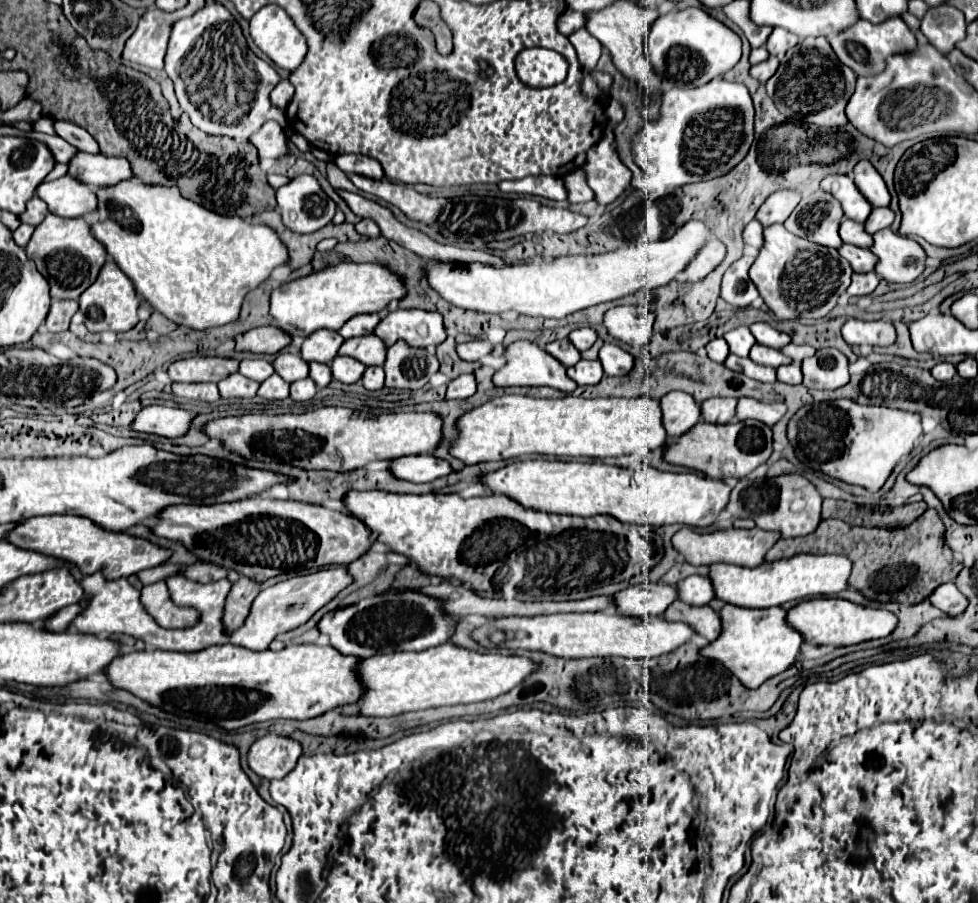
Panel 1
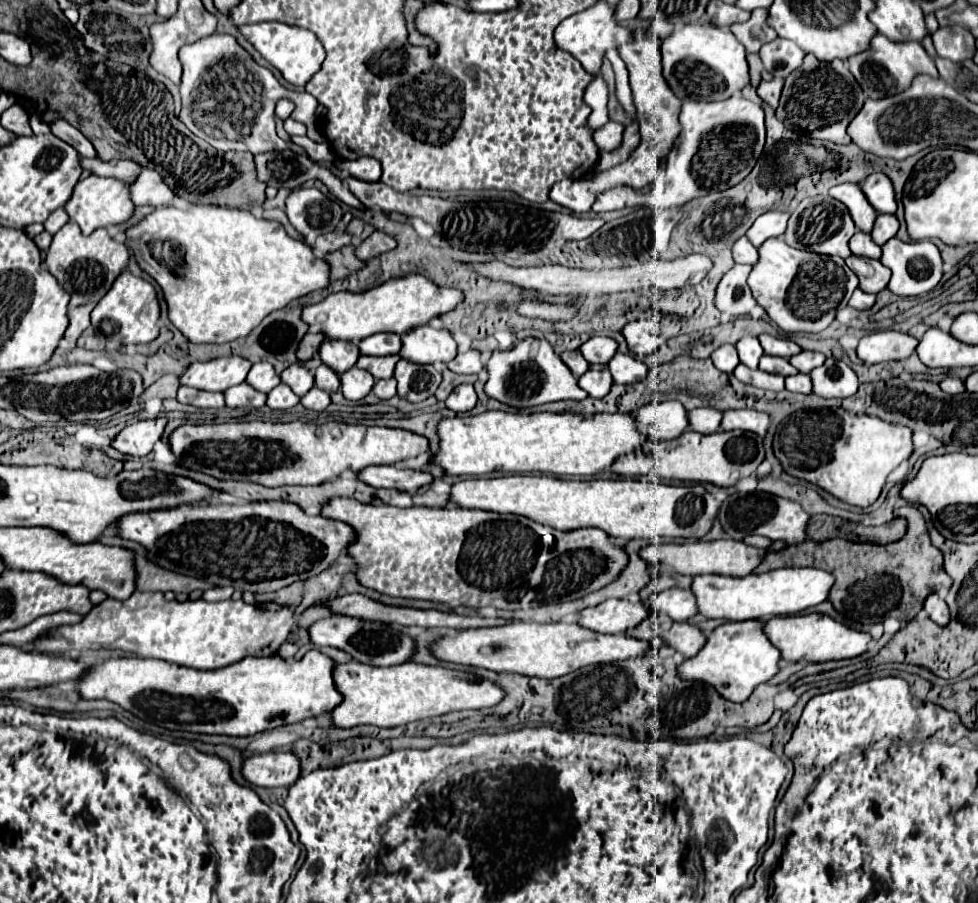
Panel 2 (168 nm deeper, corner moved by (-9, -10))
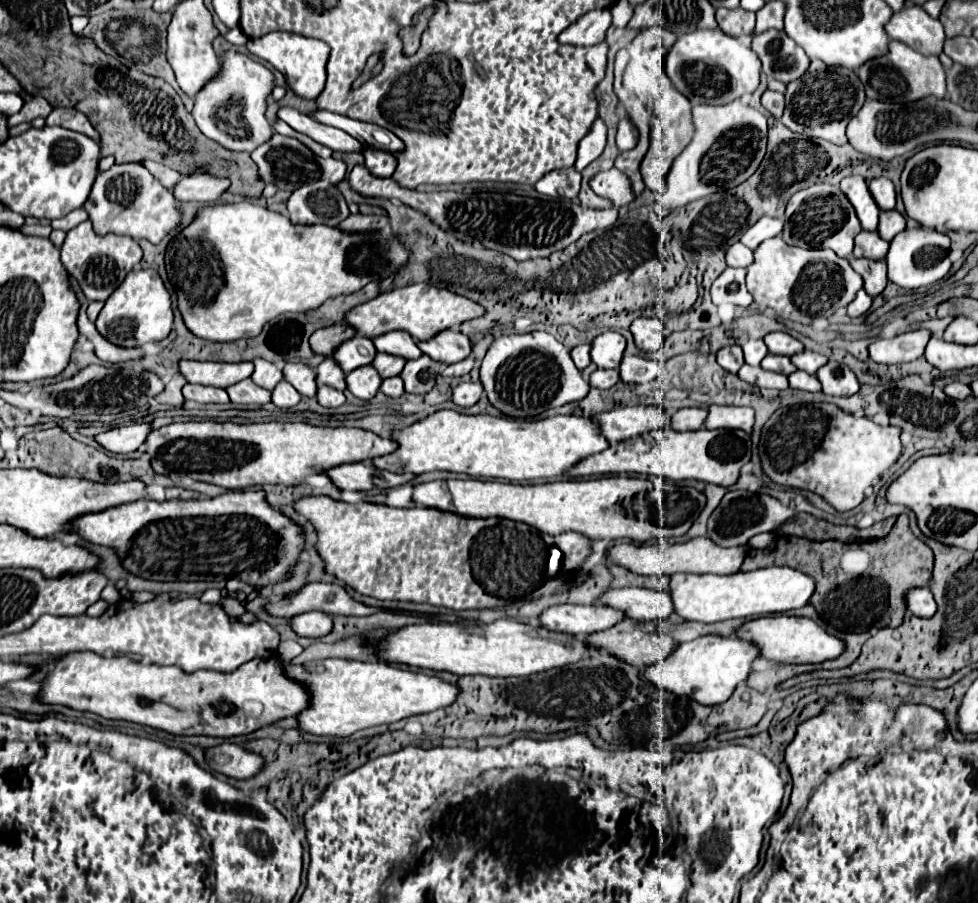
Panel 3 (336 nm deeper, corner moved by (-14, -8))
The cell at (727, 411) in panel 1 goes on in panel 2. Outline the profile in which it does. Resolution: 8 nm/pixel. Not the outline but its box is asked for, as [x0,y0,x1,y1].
[689,409,723,433]

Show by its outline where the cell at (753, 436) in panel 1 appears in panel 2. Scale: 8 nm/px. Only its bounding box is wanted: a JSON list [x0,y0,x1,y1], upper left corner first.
[609,431,765,487]

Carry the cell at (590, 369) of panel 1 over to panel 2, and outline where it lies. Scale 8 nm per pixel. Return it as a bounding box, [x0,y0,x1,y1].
[579,369,613,397]

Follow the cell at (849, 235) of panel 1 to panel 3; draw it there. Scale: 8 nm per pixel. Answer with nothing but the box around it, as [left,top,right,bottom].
[854,231,890,259]

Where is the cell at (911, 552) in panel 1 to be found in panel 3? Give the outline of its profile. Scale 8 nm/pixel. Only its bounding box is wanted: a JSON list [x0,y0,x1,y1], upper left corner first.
[740,515,934,633]

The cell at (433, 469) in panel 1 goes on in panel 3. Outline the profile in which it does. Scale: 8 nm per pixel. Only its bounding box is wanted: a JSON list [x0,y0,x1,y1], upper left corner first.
[326,463,414,491]

